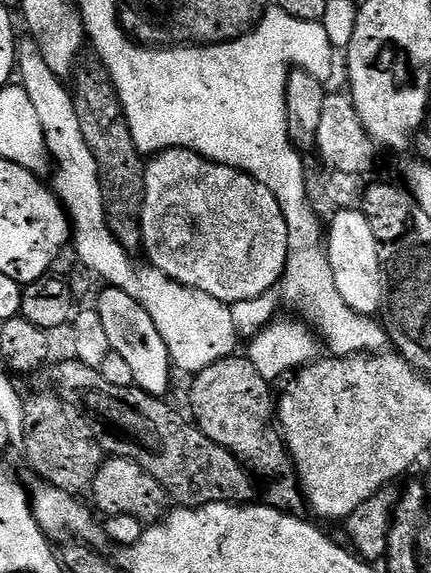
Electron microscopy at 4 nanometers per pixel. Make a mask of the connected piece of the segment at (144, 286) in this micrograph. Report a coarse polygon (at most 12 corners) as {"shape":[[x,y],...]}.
{"shape":[[32,38],[16,70],[71,243],[147,309],[176,370],[239,346],[230,304],[136,267],[111,233],[73,92]]}

